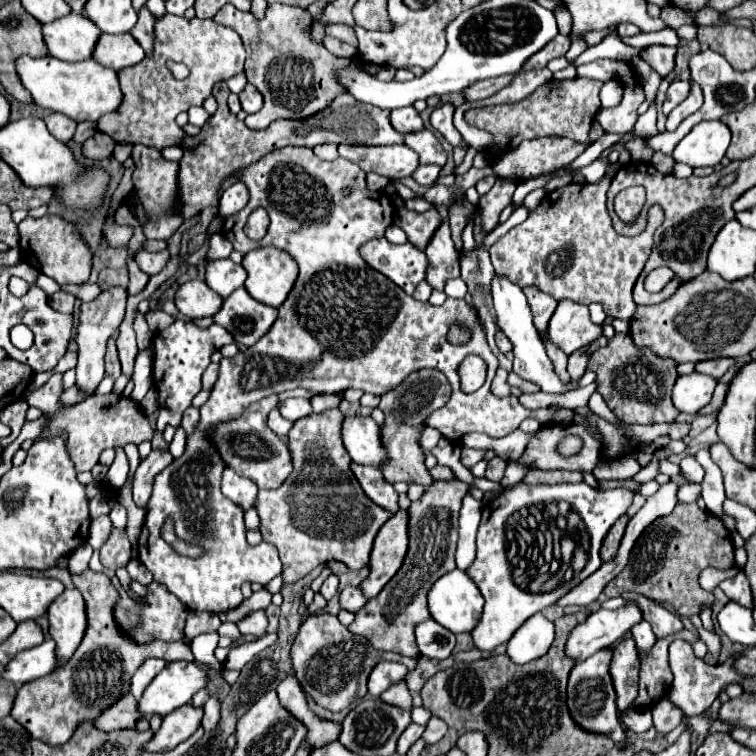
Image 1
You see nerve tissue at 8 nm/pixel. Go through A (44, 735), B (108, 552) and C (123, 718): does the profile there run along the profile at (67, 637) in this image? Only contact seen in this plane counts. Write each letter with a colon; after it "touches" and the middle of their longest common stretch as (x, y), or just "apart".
A: touches (86, 624)
B: apart
C: apart

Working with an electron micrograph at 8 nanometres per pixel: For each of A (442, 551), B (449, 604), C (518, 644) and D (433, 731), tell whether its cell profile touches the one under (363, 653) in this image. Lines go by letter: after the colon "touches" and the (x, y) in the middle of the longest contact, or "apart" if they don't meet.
A: touches (377, 648)
B: apart
C: apart
D: apart

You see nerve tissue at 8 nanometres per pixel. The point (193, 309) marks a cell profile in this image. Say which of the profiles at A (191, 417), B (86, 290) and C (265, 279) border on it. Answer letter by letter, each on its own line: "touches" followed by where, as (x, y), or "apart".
A: apart
B: apart
C: apart

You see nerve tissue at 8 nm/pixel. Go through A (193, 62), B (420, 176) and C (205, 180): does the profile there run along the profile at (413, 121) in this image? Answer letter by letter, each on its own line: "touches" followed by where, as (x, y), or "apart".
A: apart
B: apart
C: touches (393, 127)

